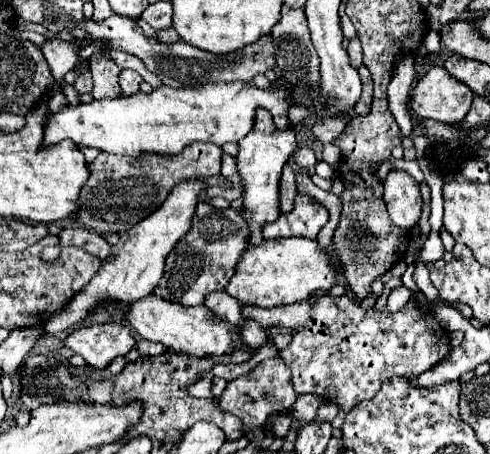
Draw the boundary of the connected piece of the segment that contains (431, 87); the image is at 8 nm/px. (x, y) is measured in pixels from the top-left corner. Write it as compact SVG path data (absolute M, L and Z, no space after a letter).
M431 66L411 90L409 106L421 118L435 118L445 124L459 124L473 100L469 86L453 78L443 66Z

